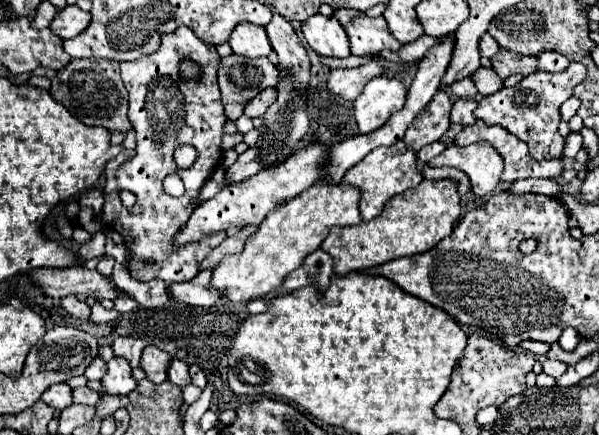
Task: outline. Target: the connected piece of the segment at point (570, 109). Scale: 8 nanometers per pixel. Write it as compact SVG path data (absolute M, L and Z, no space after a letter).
M570 97L568 101L564 101L560 107L560 117L561 119L570 119L577 114L577 111L580 107L580 100L577 97Z

